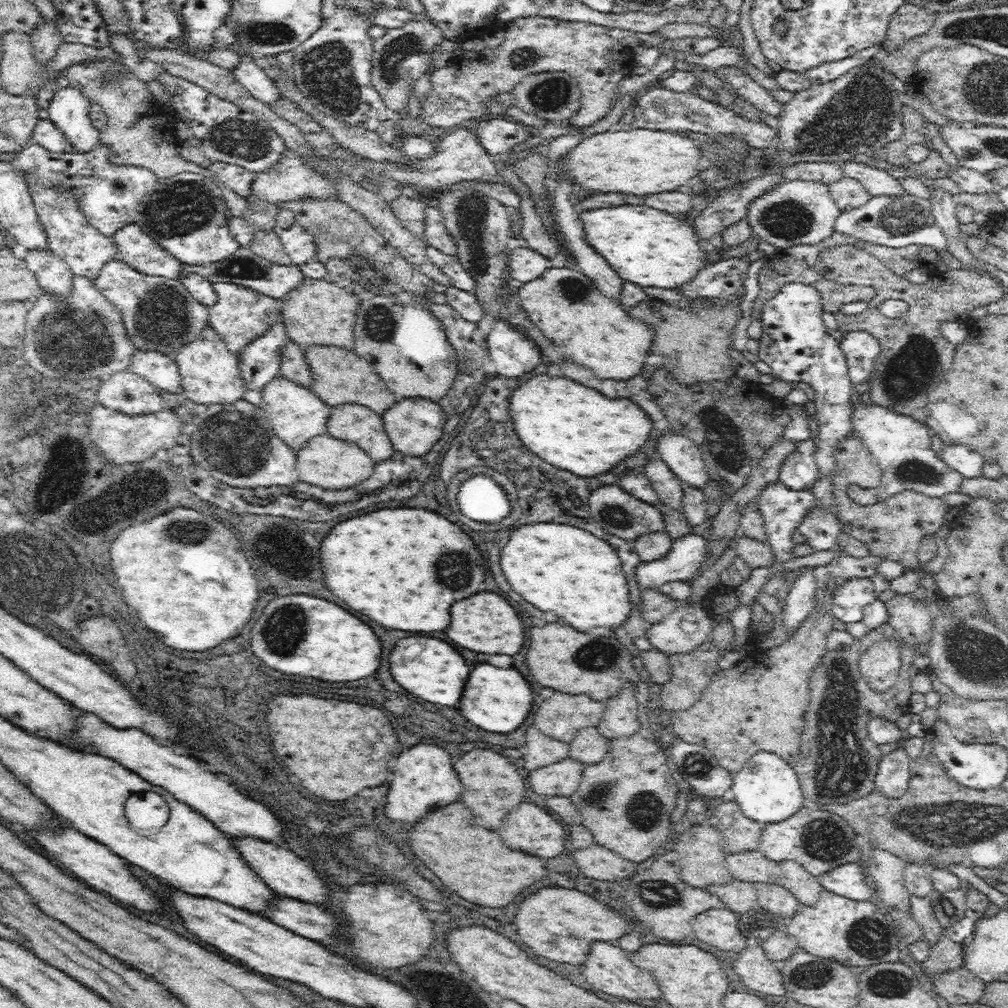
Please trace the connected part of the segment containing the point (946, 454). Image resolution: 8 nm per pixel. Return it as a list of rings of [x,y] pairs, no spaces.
[[[965,444],[944,445],[939,452],[940,458],[963,478],[982,477],[982,466],[986,463],[984,455]]]

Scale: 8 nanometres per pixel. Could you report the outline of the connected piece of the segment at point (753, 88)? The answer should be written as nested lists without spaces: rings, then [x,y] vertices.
[[[721,66],[716,74],[724,74],[726,80],[732,84],[732,88],[738,92],[742,99],[751,103],[757,110],[778,119],[784,113],[785,104],[780,104],[770,90],[760,86],[750,76],[736,68]]]

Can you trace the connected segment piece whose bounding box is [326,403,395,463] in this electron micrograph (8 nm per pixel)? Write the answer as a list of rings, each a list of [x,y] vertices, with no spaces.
[[[342,404],[331,408],[326,421],[327,434],[331,437],[356,443],[375,462],[379,463],[392,456],[395,451],[385,428],[381,415],[360,404]]]

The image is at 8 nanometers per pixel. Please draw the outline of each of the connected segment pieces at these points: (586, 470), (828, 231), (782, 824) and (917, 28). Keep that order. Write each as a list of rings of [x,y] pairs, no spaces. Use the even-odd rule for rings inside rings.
[[[544,373],[530,378],[516,388],[510,398],[509,415],[514,421],[514,430],[526,448],[538,454],[542,460],[570,470],[578,476],[598,476],[608,472],[614,464],[632,456],[648,440],[652,422],[650,418],[626,398],[604,398],[600,392],[580,386],[566,377],[550,377]]]
[[[786,179],[750,201],[745,219],[751,226],[751,234],[756,234],[755,240],[786,249],[797,244],[816,244],[834,234],[834,223],[840,213],[828,184]]]
[[[802,806],[789,819],[763,825],[758,849],[768,860],[778,864],[784,860],[795,860],[817,877],[838,866],[859,862],[862,851],[856,845],[856,835],[845,818],[823,808],[812,810]]]
[[[910,2],[902,4],[890,17],[885,47],[888,50],[895,50],[904,41],[925,35],[937,16],[938,14],[932,14],[931,10],[920,8]]]

